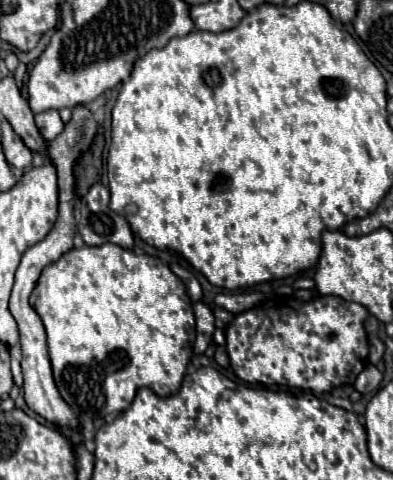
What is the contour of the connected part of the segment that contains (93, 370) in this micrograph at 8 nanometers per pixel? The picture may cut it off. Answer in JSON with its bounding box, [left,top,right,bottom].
[33,243,195,419]

